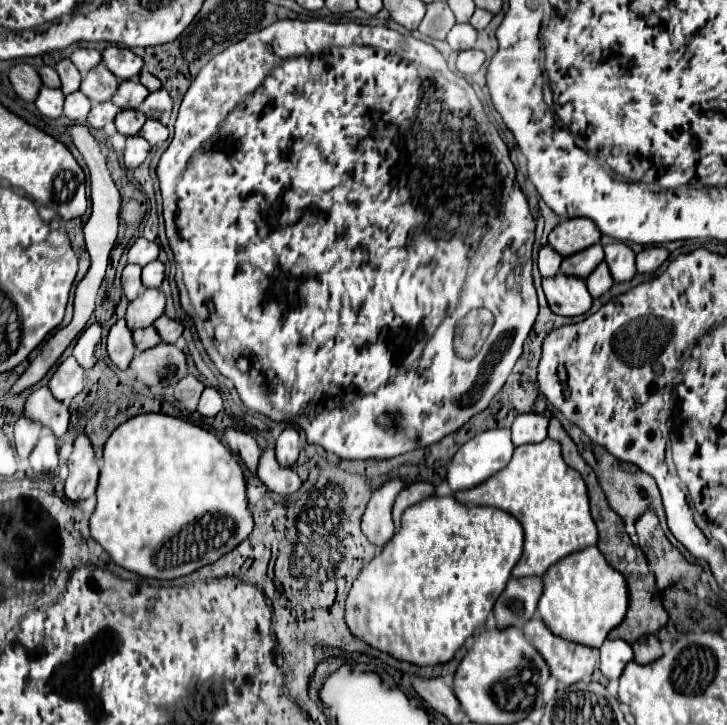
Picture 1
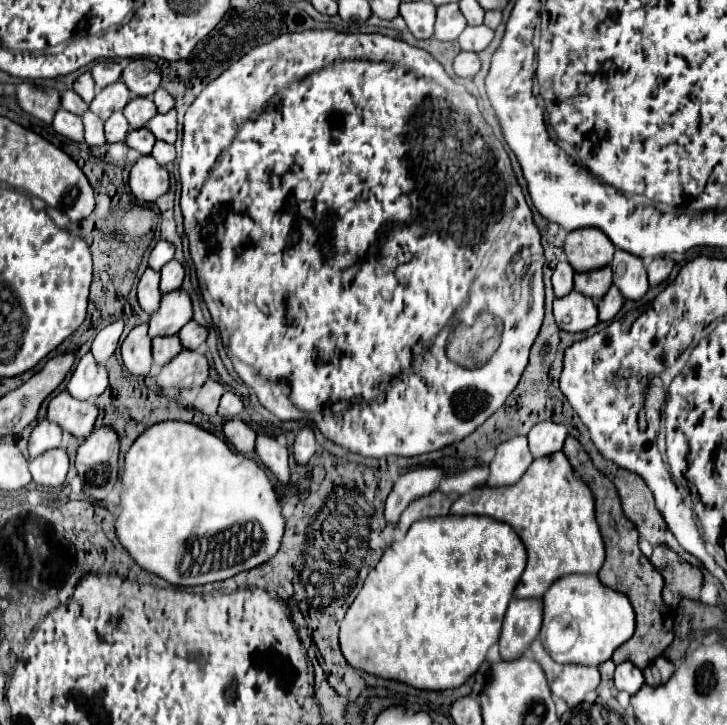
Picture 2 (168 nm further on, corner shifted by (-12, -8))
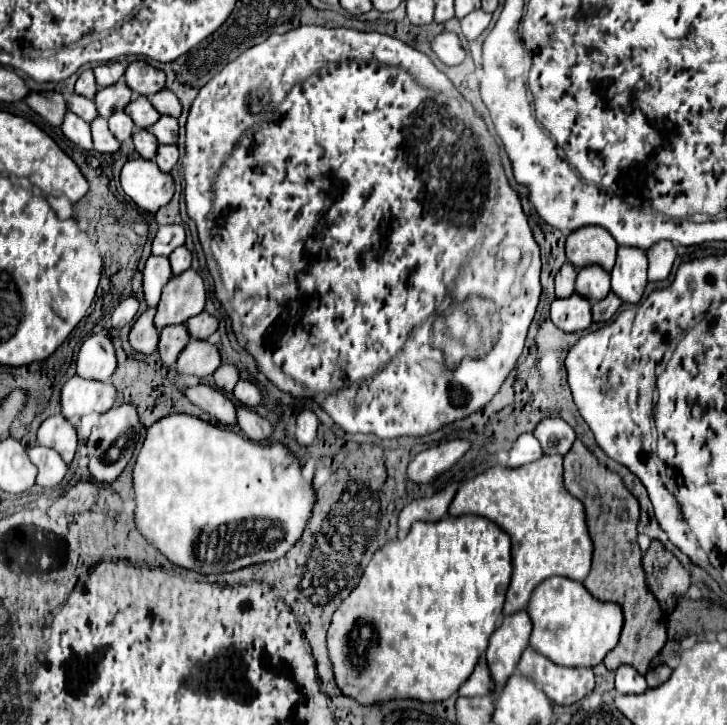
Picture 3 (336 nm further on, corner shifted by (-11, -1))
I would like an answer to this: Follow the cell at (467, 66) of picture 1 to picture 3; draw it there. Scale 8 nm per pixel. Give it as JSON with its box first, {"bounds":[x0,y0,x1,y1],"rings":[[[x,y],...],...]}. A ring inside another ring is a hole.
{"bounds":[433,33,467,65],"rings":[[[441,33],[433,41],[433,51],[445,65],[459,65],[467,57],[467,51],[463,49],[459,37],[455,33]]]}

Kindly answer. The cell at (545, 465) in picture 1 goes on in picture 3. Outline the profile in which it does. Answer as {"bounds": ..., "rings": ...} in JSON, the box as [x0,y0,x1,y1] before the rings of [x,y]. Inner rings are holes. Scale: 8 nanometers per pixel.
{"bounds":[449,455,593,615],"rings":[[[545,455],[519,469],[495,465],[489,471],[465,481],[451,501],[449,515],[481,515],[499,523],[511,535],[513,577],[507,591],[503,615],[527,609],[533,589],[553,577],[563,575],[583,581],[591,571],[593,543],[587,531],[583,503],[563,487],[563,457]]]}

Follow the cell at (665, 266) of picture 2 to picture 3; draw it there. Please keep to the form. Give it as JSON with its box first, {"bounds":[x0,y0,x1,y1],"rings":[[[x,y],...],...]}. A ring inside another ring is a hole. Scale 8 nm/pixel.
{"bounds":[647,241,677,281],"rings":[[[661,241],[659,245],[653,245],[651,251],[647,251],[649,259],[649,281],[661,281],[669,275],[673,261],[677,257],[675,247],[669,241]]]}

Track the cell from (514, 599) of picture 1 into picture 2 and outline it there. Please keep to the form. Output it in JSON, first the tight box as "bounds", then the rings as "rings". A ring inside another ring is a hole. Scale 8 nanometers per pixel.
{"bounds":[500,600,542,660],"rings":[[[512,600],[504,618],[502,636],[500,636],[500,658],[502,660],[516,660],[526,656],[530,650],[532,640],[540,632],[542,624],[542,602],[532,600]]]}

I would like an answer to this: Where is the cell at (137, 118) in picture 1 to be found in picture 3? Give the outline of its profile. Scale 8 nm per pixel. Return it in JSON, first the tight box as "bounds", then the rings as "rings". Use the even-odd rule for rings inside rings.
{"bounds":[133,129,157,159],"rings":[[[139,129],[133,133],[133,143],[135,143],[135,149],[137,153],[143,157],[143,159],[153,159],[155,157],[155,149],[157,149],[157,141],[155,141],[155,135],[147,129]]]}

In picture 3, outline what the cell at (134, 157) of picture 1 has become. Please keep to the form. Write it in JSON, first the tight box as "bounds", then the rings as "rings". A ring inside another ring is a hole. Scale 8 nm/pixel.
{"bounds":[121,159,173,213],"rings":[[[129,159],[121,169],[121,187],[143,211],[155,213],[173,197],[173,177],[155,165],[153,159]]]}

